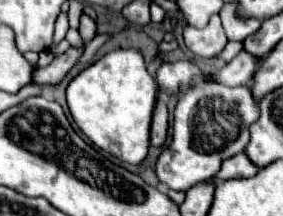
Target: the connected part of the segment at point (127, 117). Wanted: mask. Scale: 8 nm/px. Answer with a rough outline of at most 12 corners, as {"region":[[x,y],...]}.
{"region":[[137,48],[113,50],[67,86],[91,144],[139,164],[159,96]]}

